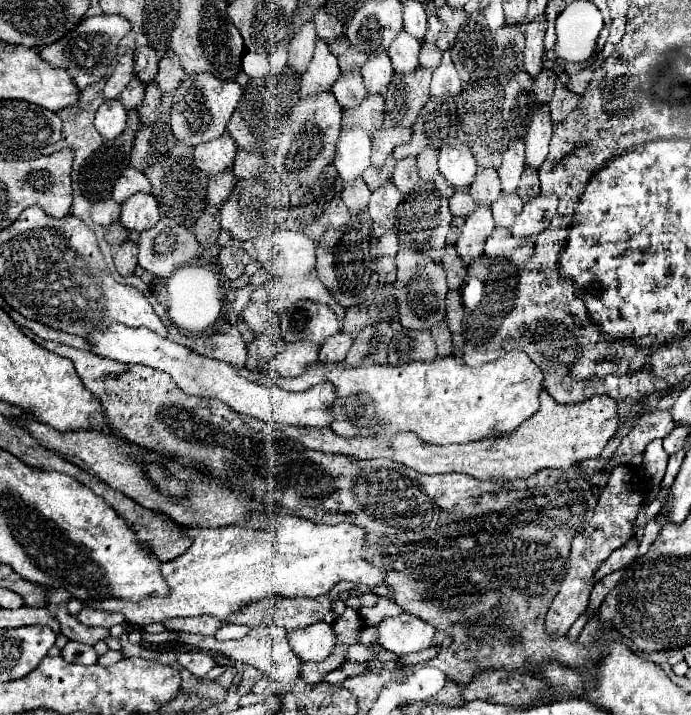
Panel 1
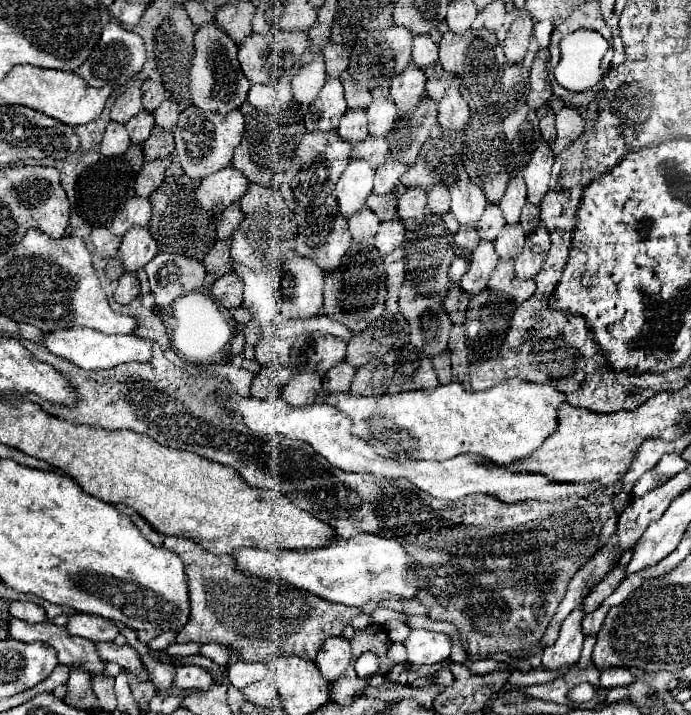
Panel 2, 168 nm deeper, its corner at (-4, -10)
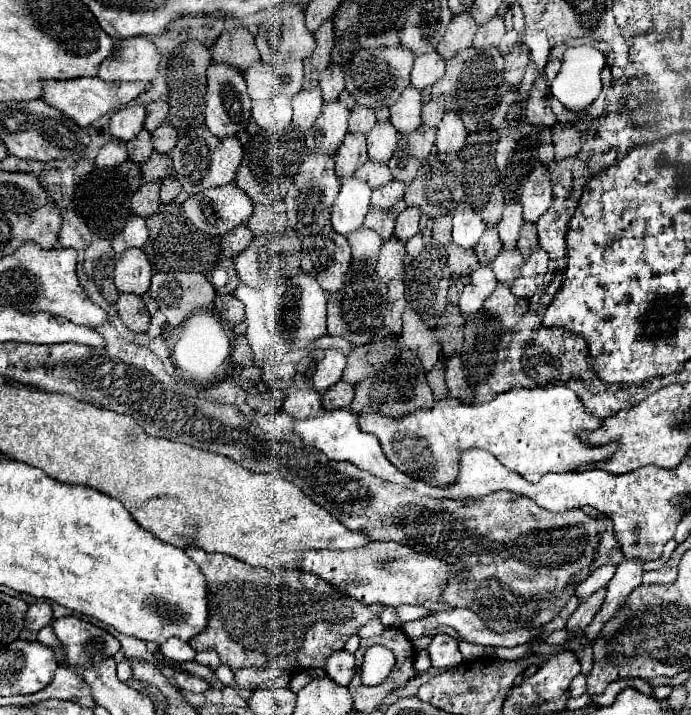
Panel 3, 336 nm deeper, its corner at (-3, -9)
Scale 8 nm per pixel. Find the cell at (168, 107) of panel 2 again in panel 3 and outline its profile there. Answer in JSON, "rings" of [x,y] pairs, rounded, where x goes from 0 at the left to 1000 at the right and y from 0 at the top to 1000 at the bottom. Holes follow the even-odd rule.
{"rings":[[[236,171],[233,176],[227,176],[227,182],[219,187],[221,190],[221,201],[227,210],[247,215],[253,199],[256,199],[256,179],[247,176],[245,171]]]}

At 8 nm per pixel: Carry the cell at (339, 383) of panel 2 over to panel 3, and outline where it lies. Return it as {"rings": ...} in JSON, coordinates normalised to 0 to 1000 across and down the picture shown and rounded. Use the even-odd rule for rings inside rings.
{"rings":[[[491,531],[488,537],[482,537],[479,543],[473,543],[467,548],[467,571],[470,573],[488,573],[488,571],[505,571],[508,559],[511,559],[511,537]]]}

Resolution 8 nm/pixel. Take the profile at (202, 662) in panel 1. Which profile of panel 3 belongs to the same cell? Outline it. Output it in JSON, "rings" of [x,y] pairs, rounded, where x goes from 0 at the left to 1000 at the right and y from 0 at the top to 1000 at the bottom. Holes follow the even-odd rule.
{"rings":[[[256,940],[253,943],[253,957],[262,962],[262,965],[274,965],[274,968],[297,968],[302,962],[302,957],[294,951],[294,948],[285,948],[285,945],[276,945],[271,940]]]}

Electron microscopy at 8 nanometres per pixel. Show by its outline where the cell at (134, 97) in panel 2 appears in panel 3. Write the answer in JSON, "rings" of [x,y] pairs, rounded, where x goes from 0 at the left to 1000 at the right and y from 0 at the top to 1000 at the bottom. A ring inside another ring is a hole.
{"rings":[[[184,145],[181,151],[169,154],[161,162],[161,187],[178,199],[190,196],[198,190],[198,185],[207,179],[207,168],[210,168],[210,148],[195,148],[195,145]]]}

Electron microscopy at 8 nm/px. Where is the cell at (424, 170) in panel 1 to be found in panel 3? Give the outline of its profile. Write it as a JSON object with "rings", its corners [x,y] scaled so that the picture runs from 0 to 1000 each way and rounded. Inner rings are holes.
{"rings":[[[644,299],[640,303],[621,305],[627,309],[625,330],[615,336],[615,341],[632,341],[632,344],[644,344],[653,338],[654,327],[654,301]]]}

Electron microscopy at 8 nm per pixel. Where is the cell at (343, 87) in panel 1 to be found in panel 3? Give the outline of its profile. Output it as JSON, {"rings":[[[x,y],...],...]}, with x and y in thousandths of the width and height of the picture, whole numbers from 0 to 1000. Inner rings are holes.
{"rings":[[[499,187],[491,210],[485,213],[485,229],[488,243],[493,252],[511,246],[517,232],[522,232],[531,224],[531,207],[528,207],[528,190],[525,187]]]}

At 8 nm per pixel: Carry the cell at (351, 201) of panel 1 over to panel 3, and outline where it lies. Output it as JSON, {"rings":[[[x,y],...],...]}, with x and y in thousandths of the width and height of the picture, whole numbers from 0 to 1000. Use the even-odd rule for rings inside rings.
{"rings":[[[520,319],[502,330],[502,338],[508,344],[508,355],[517,364],[537,364],[548,355],[551,330],[537,319]]]}

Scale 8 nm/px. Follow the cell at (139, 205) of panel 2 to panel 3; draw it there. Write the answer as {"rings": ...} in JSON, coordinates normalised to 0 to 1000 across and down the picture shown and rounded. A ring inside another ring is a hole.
{"rings":[[[192,299],[192,302],[187,302],[187,305],[181,308],[178,322],[164,333],[164,347],[166,347],[169,355],[175,355],[178,350],[192,347],[192,344],[195,344],[195,347],[204,347],[204,344],[210,341],[213,330],[216,330],[216,322],[213,322],[210,305]]]}

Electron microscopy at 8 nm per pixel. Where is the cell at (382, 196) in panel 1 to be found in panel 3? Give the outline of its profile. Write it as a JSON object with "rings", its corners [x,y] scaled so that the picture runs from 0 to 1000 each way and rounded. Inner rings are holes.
{"rings":[[[563,333],[560,338],[551,341],[551,352],[546,361],[546,383],[551,383],[557,394],[575,389],[580,383],[583,361],[586,361],[586,338],[580,338],[577,333]]]}

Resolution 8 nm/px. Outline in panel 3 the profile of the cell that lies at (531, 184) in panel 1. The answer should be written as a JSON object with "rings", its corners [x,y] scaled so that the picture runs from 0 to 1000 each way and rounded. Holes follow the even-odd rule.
{"rings":[[[757,310],[757,313],[754,313],[748,347],[754,350],[757,358],[766,358],[766,352],[768,352],[771,347],[777,347],[777,316],[774,316],[774,313],[768,313],[768,310]]]}

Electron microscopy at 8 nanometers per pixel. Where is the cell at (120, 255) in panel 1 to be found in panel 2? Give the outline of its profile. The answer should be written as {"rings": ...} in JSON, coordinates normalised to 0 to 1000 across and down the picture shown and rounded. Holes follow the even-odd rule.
{"rings":[[[179,382],[171,390],[171,401],[165,407],[165,418],[174,427],[188,427],[203,413],[203,393],[194,382]]]}

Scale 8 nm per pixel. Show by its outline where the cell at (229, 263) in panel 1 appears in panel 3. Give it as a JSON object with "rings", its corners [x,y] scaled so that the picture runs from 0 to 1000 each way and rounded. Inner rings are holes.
{"rings":[[[311,411],[311,420],[308,420],[308,431],[320,439],[323,448],[334,450],[334,453],[343,453],[355,445],[352,439],[352,425],[349,420],[343,420],[343,414],[337,411]]]}

